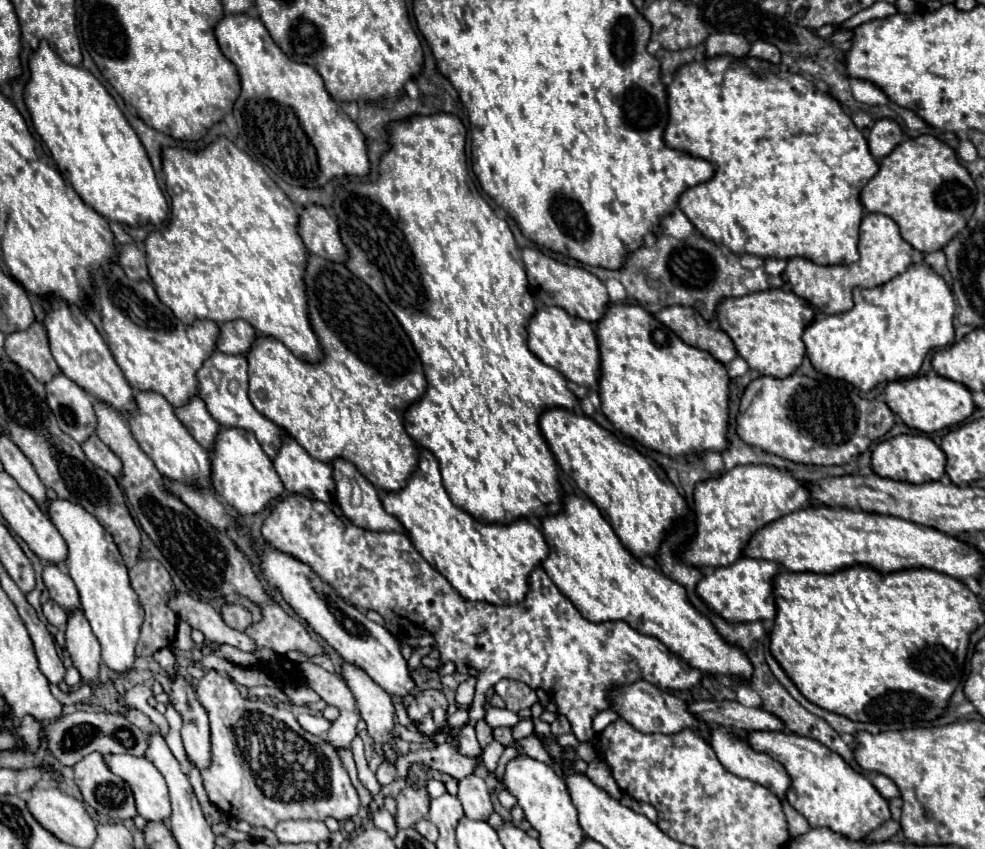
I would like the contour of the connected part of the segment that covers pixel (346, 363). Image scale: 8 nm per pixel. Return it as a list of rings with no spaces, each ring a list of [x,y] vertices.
[[[310,254],[304,282],[310,300],[310,322],[326,356],[320,364],[308,364],[298,360],[282,342],[268,336],[258,338],[246,356],[250,374],[248,396],[260,414],[284,428],[312,458],[326,464],[338,458],[348,460],[378,490],[400,490],[416,472],[420,460],[418,444],[404,428],[404,412],[426,392],[422,362],[390,308],[344,264]]]

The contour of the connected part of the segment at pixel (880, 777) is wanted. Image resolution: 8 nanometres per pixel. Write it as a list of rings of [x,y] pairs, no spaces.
[[[876,774],[876,778],[872,780],[872,784],[878,788],[878,792],[886,798],[886,800],[890,800],[890,798],[896,798],[896,796],[900,796],[900,792],[898,792],[898,786],[888,778],[888,776],[884,776],[884,774]]]

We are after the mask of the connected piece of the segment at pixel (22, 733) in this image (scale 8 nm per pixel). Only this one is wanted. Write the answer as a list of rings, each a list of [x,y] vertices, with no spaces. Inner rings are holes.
[[[26,716],[18,728],[14,728],[18,738],[24,740],[26,748],[24,752],[34,752],[40,746],[40,722],[36,722],[32,716]]]

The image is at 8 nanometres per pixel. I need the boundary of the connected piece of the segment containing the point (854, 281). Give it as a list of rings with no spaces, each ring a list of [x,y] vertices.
[[[866,214],[860,226],[860,260],[840,266],[818,266],[806,258],[792,258],[786,266],[786,278],[796,296],[816,306],[824,314],[840,314],[852,308],[852,290],[856,286],[876,288],[886,284],[912,264],[912,246],[900,236],[898,224],[884,214]]]

